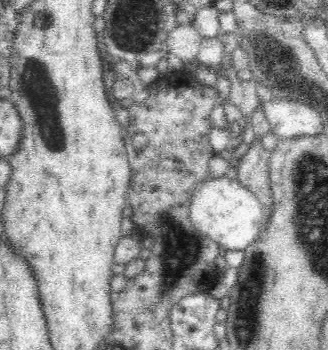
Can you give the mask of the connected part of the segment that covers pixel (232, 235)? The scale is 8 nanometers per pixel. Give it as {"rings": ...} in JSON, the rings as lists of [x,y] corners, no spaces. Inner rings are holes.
{"rings":[[[209,173],[193,191],[189,216],[198,233],[205,235],[227,250],[249,248],[261,235],[265,215],[257,195],[242,185],[238,177],[213,177]]]}

